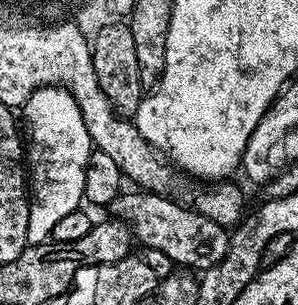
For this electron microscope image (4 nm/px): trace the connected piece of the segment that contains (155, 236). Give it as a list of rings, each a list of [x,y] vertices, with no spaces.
[[[121,191],[111,203],[111,216],[125,221],[132,230],[132,236],[141,241],[144,249],[163,251],[172,260],[173,266],[189,271],[203,271],[216,265],[228,250],[229,230],[214,223],[206,215],[187,205],[180,205],[170,197],[147,191]]]

